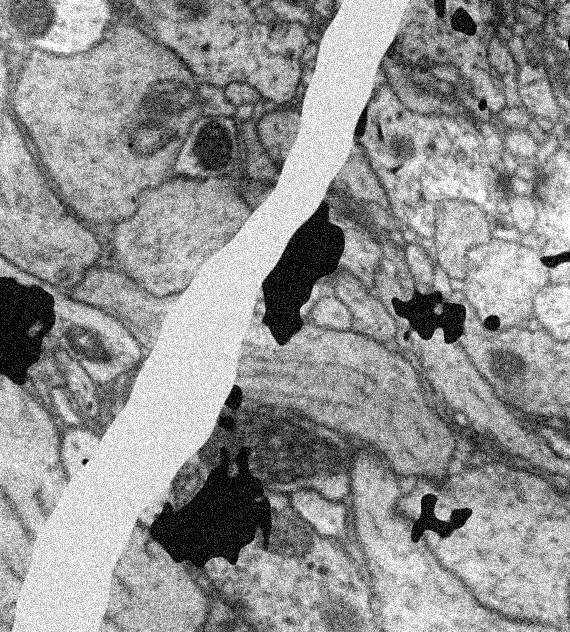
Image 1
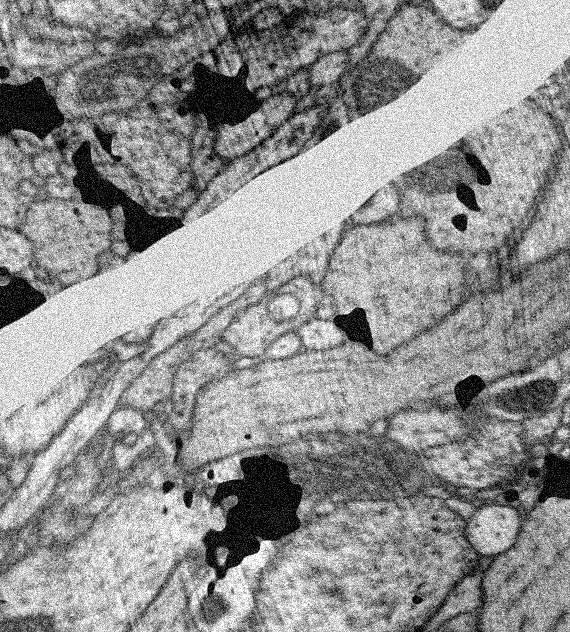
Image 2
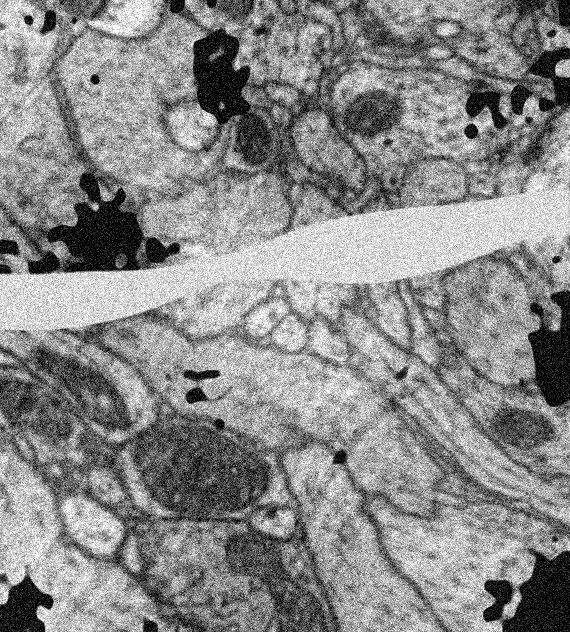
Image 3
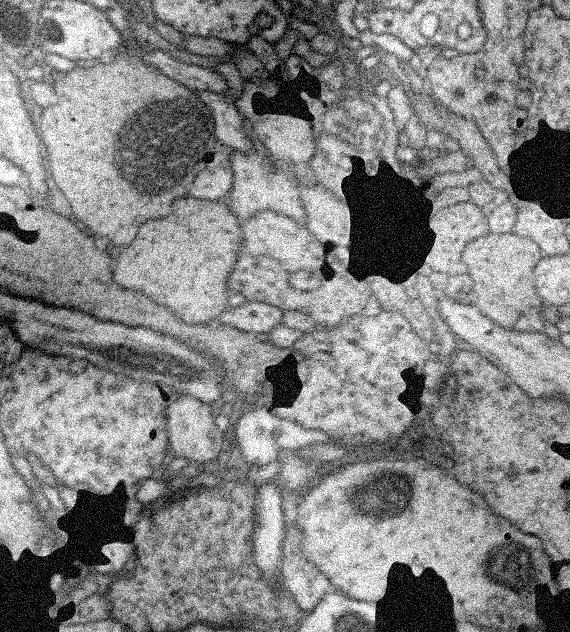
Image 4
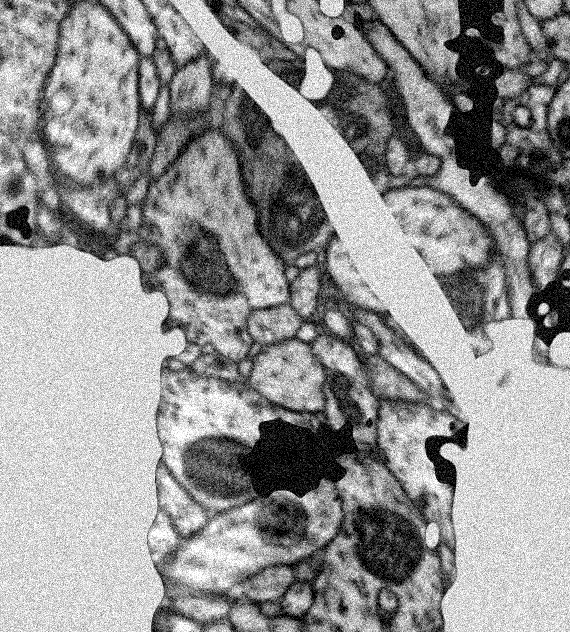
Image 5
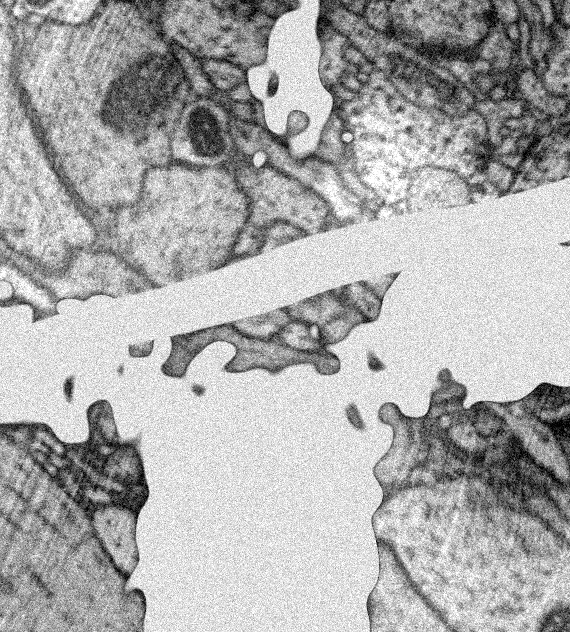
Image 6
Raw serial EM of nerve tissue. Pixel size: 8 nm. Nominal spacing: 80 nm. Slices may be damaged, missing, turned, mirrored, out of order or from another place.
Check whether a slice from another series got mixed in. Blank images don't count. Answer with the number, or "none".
5

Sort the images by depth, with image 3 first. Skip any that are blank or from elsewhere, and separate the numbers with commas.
3, 1, 6, 2, 4

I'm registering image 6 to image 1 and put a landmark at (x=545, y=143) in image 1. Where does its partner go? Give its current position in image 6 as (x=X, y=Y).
(x=537, y=125)

